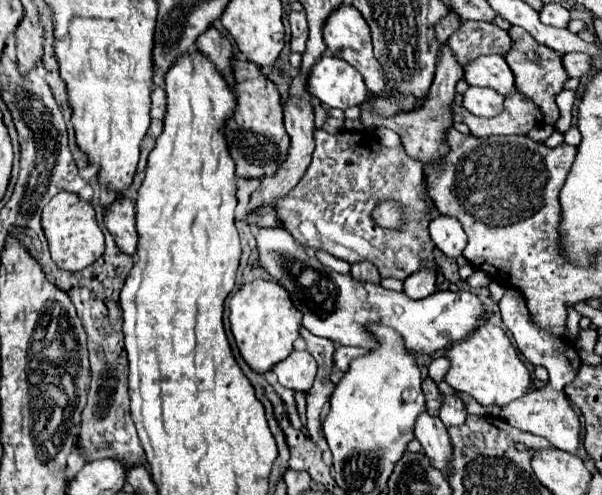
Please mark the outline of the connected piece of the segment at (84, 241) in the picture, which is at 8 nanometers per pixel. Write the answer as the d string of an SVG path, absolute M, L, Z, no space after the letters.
M60 191L42 211L42 229L48 239L50 255L54 263L64 271L82 271L92 265L104 253L104 233L96 221L94 209L90 203L82 201L78 195Z

